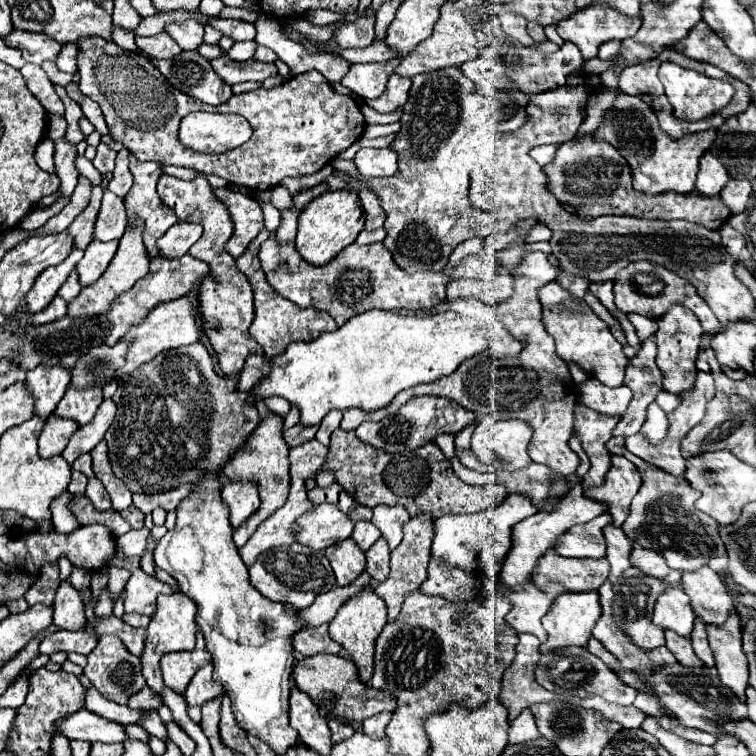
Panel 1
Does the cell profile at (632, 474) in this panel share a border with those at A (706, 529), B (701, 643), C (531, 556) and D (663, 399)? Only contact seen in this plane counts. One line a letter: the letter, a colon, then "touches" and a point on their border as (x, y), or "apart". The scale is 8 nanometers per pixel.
A: touches (639, 486)
B: apart
C: touches (596, 501)
D: apart

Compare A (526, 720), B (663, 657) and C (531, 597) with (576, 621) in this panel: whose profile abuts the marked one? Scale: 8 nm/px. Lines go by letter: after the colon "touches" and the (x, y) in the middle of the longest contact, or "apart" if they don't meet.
A: apart
B: touches (600, 612)
C: touches (544, 615)

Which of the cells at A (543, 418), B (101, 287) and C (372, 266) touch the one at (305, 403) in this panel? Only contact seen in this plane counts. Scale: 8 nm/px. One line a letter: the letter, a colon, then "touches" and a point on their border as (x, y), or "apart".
A: touches (411, 387)
B: apart
C: touches (391, 309)

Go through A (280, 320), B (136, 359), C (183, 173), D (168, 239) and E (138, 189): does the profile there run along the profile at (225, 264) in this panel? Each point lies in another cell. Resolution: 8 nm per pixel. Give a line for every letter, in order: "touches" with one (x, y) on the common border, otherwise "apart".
A: touches (253, 306)
B: touches (199, 312)
C: touches (178, 177)
D: touches (195, 223)
E: touches (164, 201)

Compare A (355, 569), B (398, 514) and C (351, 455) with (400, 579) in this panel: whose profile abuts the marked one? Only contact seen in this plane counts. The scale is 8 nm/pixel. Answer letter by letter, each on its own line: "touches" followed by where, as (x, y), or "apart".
A: apart
B: touches (402, 534)
C: touches (423, 514)

